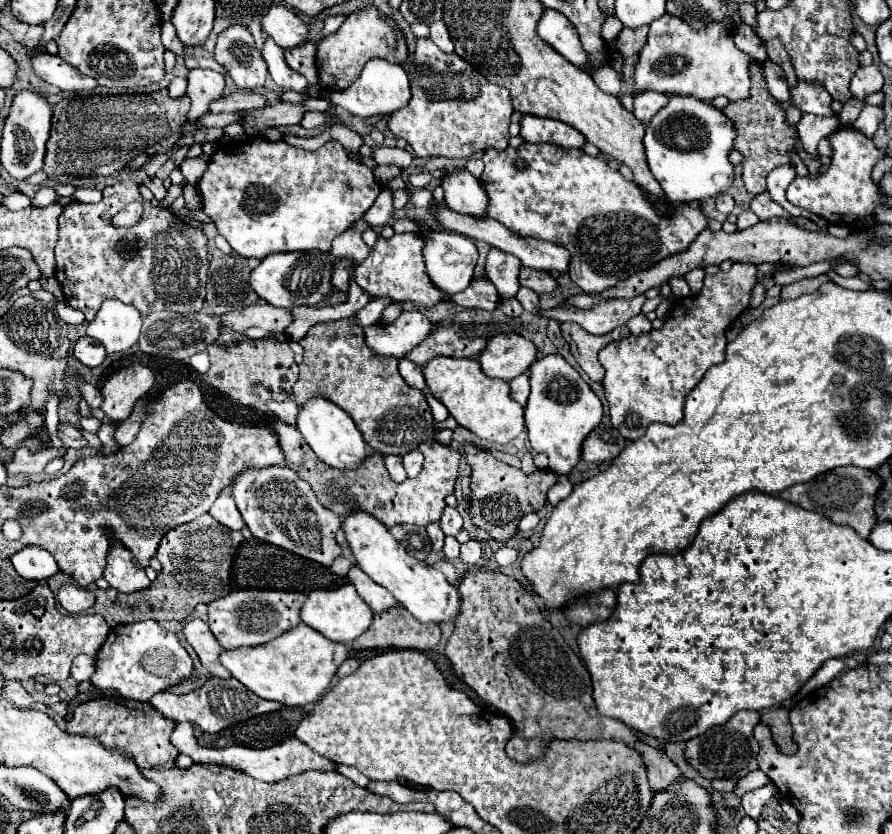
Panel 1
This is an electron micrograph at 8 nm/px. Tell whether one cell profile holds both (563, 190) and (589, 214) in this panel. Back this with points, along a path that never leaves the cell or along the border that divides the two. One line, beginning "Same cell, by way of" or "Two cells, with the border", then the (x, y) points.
Same cell, by way of (577, 198)

